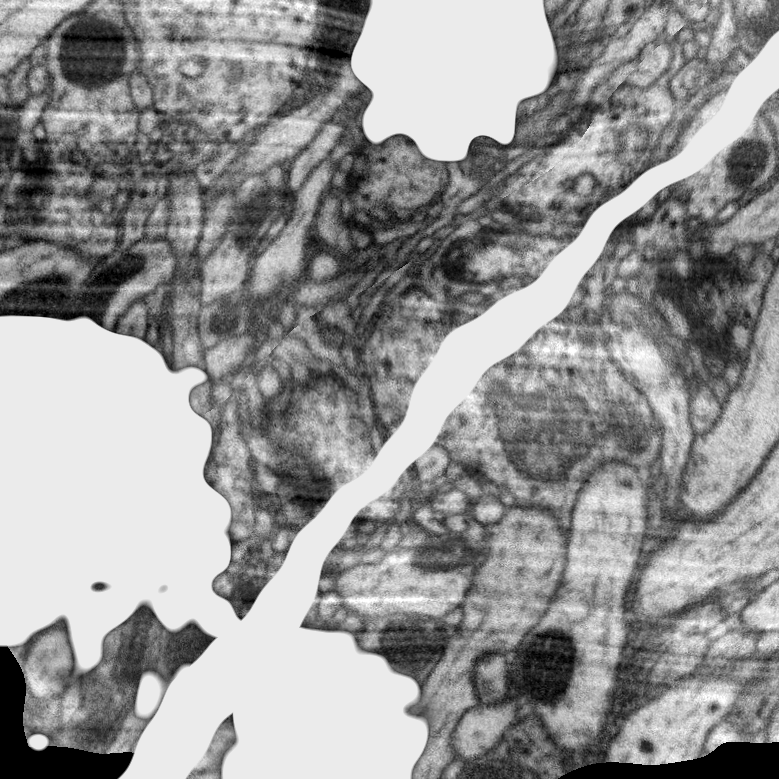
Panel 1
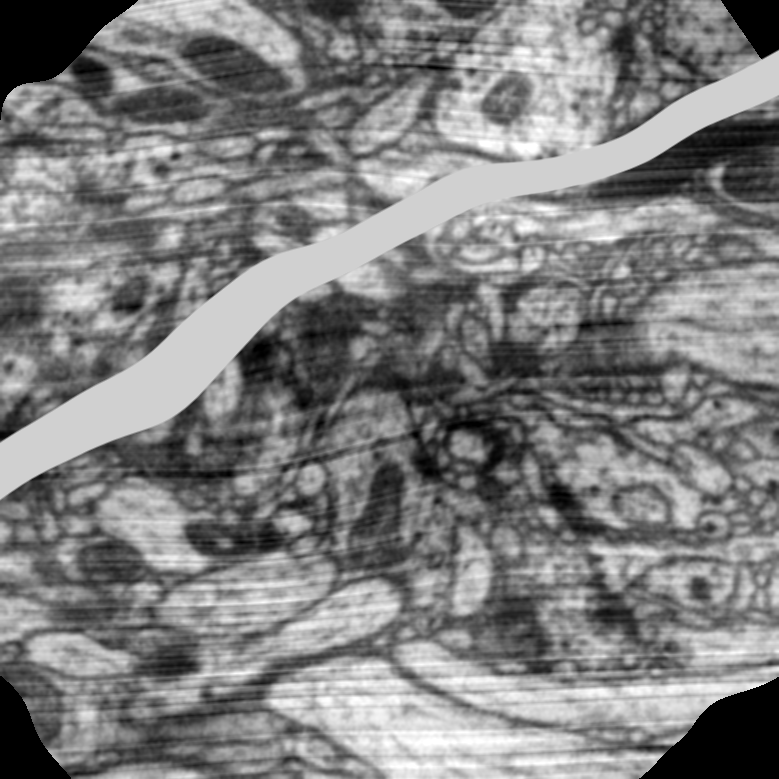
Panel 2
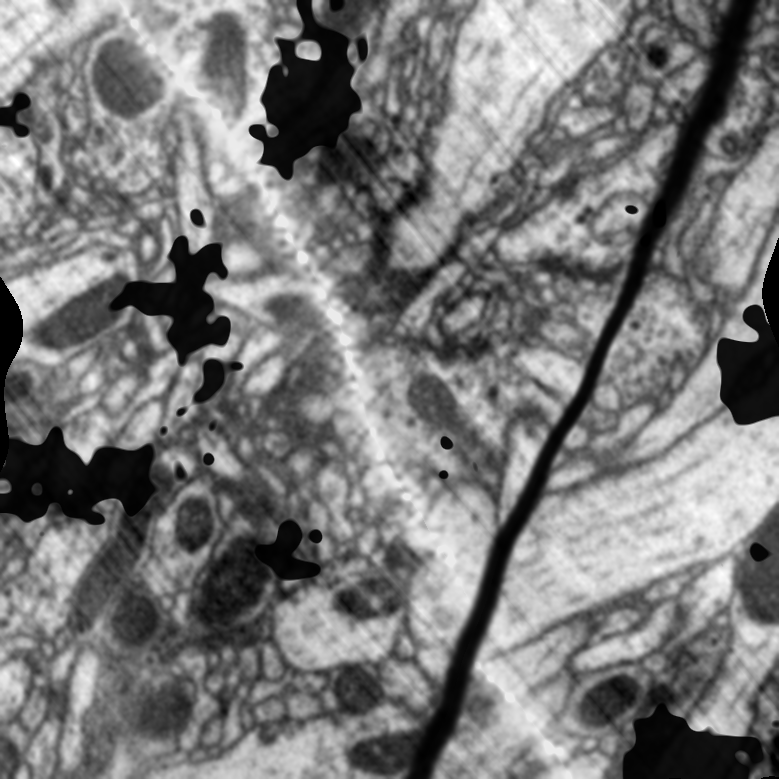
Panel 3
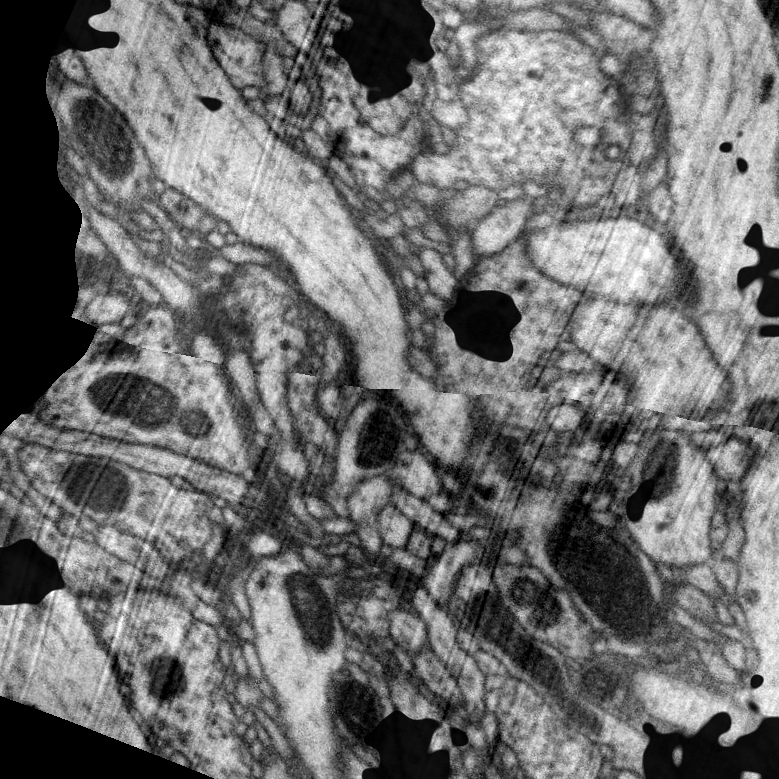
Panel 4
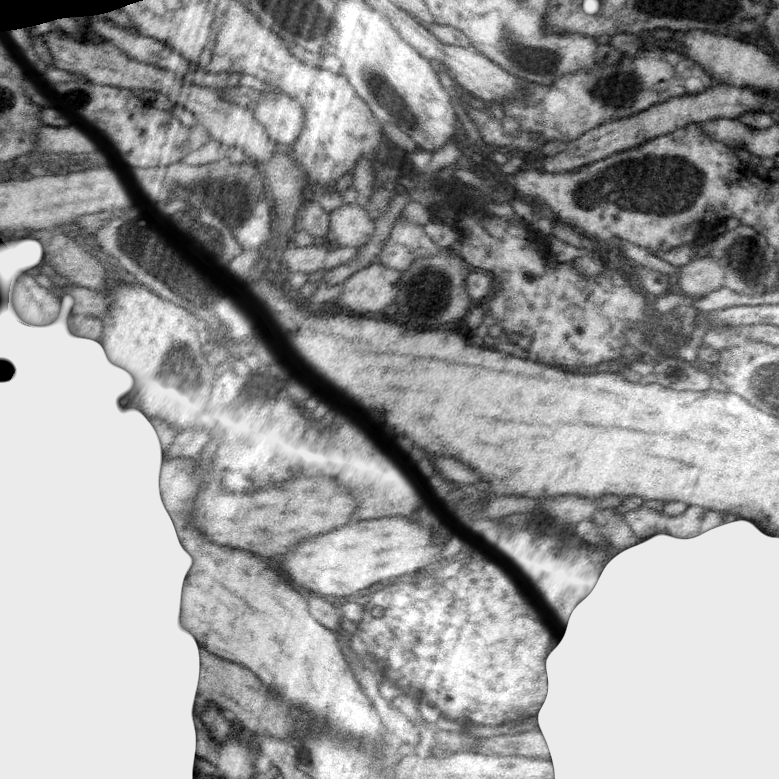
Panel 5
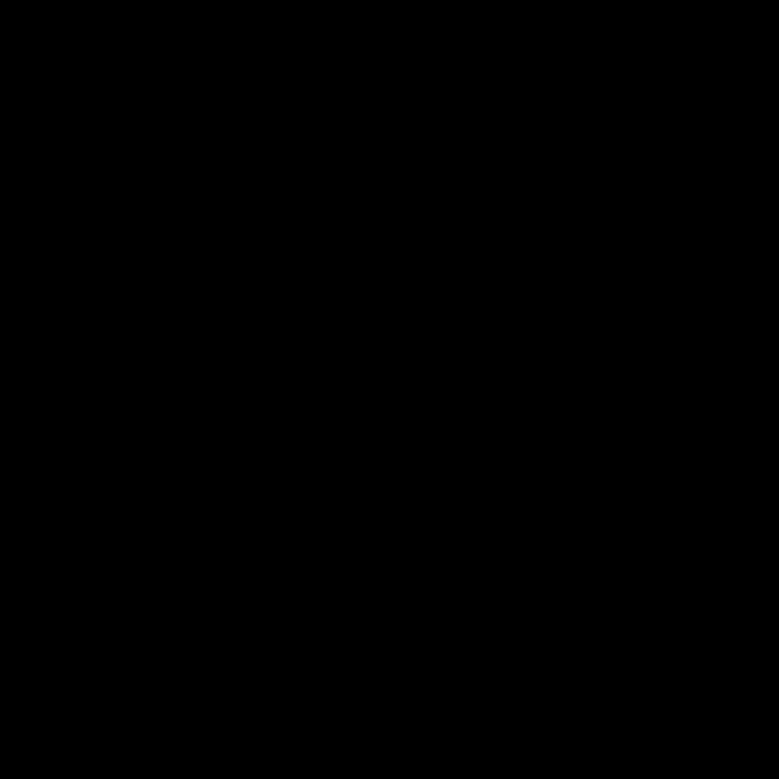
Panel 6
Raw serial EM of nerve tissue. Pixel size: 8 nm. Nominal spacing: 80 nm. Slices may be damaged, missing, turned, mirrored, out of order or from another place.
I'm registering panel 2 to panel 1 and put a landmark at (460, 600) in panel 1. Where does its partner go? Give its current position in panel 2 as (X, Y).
(183, 577)

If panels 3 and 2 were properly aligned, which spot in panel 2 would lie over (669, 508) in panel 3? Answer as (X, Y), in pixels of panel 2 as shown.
(439, 740)

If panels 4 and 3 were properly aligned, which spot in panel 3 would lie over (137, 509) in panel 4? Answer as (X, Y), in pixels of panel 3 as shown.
(121, 119)

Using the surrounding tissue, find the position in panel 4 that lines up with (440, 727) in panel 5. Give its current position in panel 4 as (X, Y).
(610, 48)

